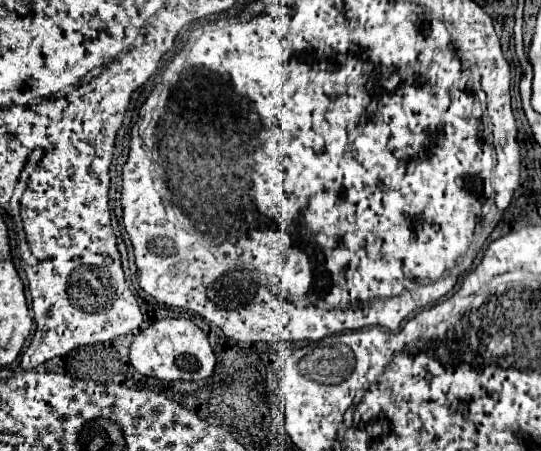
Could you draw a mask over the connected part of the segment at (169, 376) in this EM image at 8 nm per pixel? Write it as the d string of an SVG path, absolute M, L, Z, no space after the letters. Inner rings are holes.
M162 318L142 330L130 346L130 364L144 376L162 380L204 380L212 374L216 358L208 336L186 318Z

